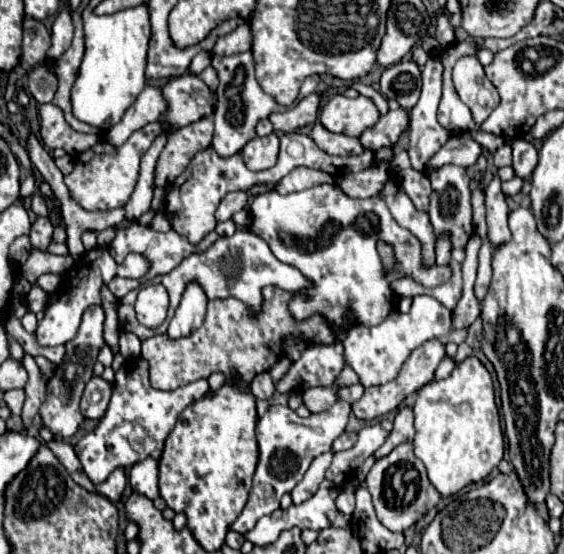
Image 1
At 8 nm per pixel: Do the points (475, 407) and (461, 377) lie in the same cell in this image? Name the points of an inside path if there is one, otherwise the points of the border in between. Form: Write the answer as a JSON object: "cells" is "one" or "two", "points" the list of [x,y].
{"cells":"one","points":[[473,387]]}

